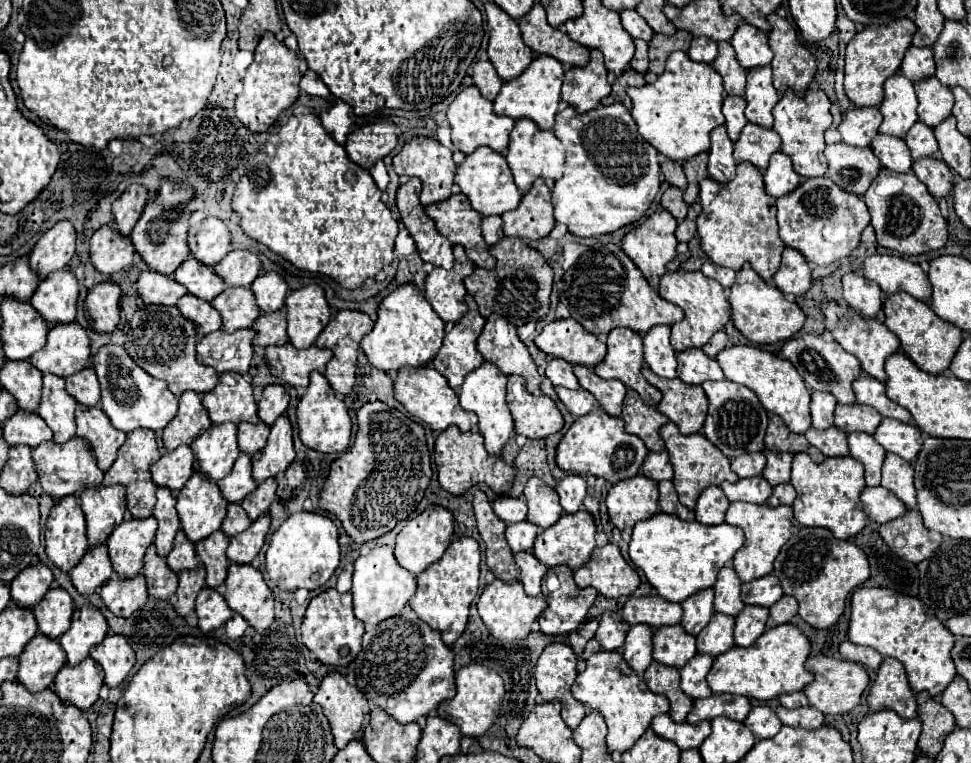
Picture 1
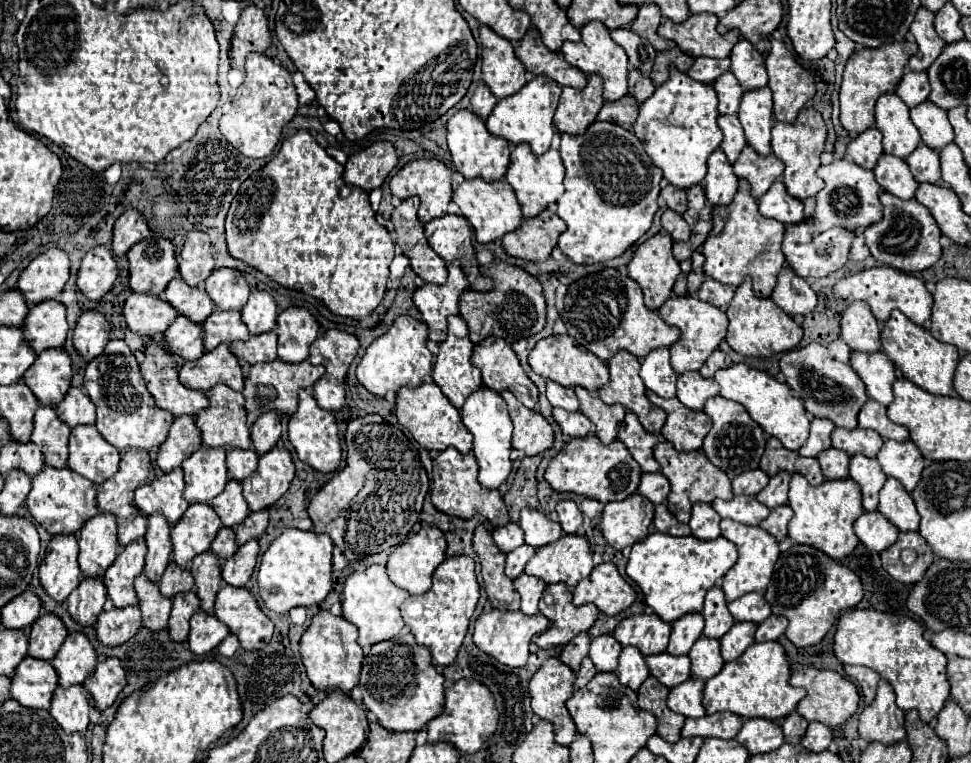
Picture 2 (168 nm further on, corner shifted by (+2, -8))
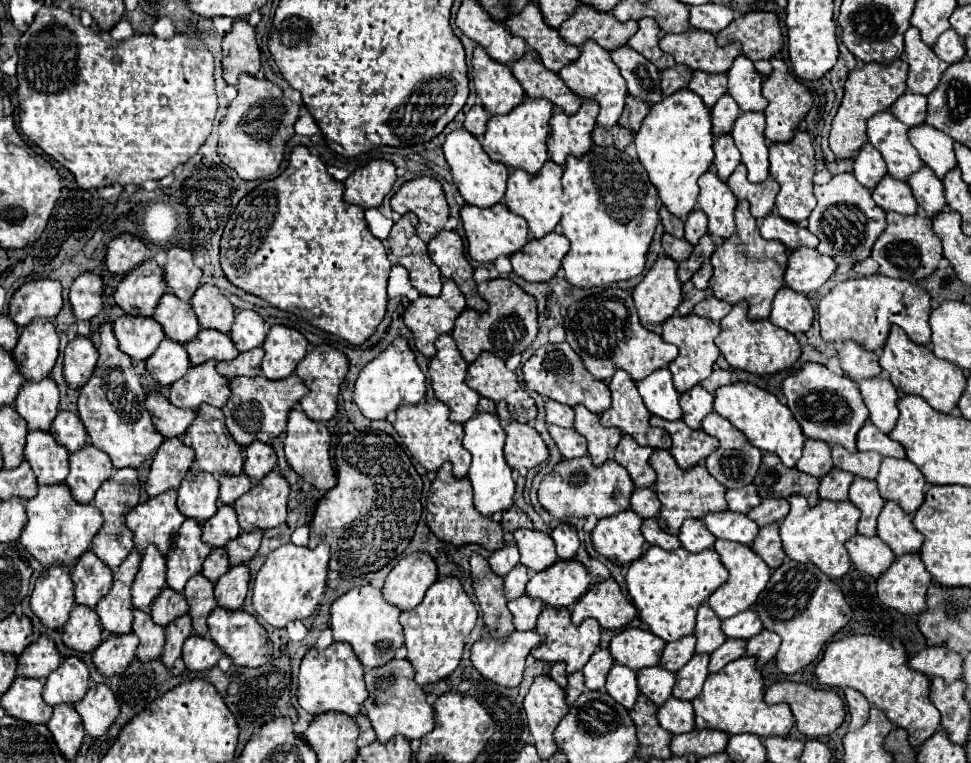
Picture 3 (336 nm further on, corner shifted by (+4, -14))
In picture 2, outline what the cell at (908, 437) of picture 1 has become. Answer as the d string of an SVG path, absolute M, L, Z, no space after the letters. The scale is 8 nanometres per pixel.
M884 440L884 446L880 448L876 456L878 464L882 470L890 476L902 482L906 492L912 494L916 488L920 474L924 470L924 460L920 450L914 446L914 442L894 442L894 440Z

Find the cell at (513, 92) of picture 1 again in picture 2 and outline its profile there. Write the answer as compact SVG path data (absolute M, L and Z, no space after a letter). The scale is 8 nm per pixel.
M536 76L520 92L496 102L492 114L486 120L488 132L508 140L510 144L526 142L526 144L530 144L530 148L536 156L544 154L550 148L552 136L556 134L554 124L552 124L552 116L554 116L554 110L558 106L558 100L560 100L560 90L562 88L556 82L550 82L550 78Z

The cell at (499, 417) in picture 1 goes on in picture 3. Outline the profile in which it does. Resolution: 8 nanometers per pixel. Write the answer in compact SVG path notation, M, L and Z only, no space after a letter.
M474 414L468 422L464 422L464 448L472 454L472 464L468 470L468 478L474 488L474 504L476 510L484 516L492 516L500 510L508 510L514 500L514 480L512 480L512 468L508 468L508 462L504 460L504 440L506 432L500 424L500 418L496 414Z

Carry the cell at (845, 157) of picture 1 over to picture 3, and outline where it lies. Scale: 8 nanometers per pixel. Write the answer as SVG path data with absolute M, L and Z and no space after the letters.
M844 172L836 174L828 184L814 186L814 196L818 204L808 218L808 230L820 238L818 252L832 256L836 264L856 264L868 258L872 244L886 228L886 212L876 206L872 192L862 188L850 172Z

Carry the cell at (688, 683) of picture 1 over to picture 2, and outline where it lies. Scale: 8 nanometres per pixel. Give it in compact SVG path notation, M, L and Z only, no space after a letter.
M686 680L678 686L674 686L666 700L668 708L686 718L704 716L706 712L702 708L702 688L704 688L702 680Z

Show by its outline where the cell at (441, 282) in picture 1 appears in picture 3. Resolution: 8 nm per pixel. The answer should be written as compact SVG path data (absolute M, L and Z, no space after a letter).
M454 280L444 282L440 296L420 296L414 300L404 312L404 322L414 332L416 348L432 358L436 354L436 338L452 332L454 322L464 308L466 300Z

